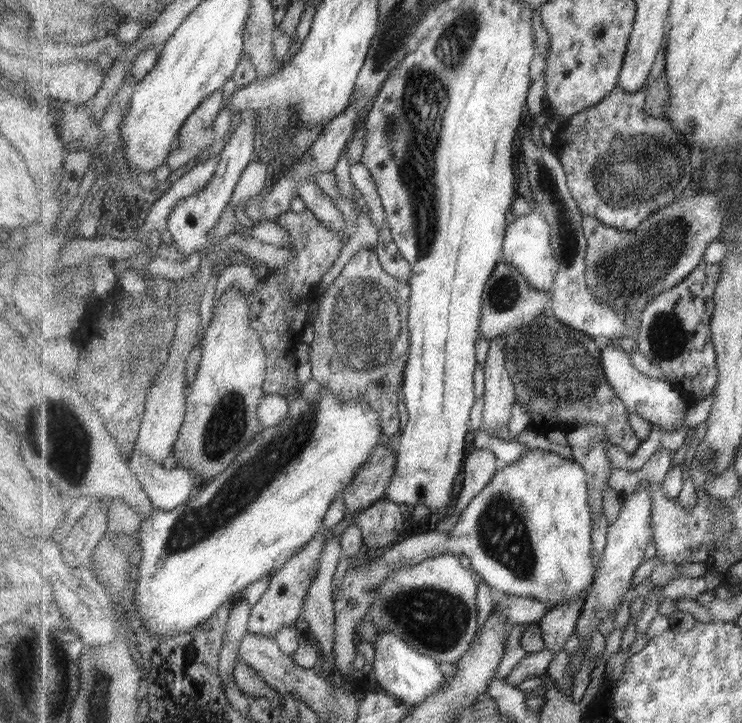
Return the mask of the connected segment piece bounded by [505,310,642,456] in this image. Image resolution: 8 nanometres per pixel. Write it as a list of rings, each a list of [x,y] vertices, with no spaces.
[[[551,310],[533,319],[527,326],[509,331],[505,334],[505,350],[507,350],[507,372],[510,372],[515,386],[518,402],[526,407],[531,414],[534,429],[542,428],[542,432],[553,429],[567,431],[575,426],[603,426],[609,441],[624,449],[629,456],[639,450],[639,440],[635,429],[629,424],[630,410],[626,408],[625,402],[617,395],[617,391],[609,384],[607,377],[603,374],[603,359],[601,359],[602,342],[593,340],[593,337],[585,332],[573,329],[563,323],[559,317],[555,317]]]

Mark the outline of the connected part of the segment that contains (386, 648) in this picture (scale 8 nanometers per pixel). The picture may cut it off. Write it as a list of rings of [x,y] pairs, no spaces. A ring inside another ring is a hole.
[[[381,629],[378,636],[378,642],[373,644],[375,657],[372,667],[378,684],[386,693],[393,694],[405,704],[415,706],[445,690],[450,680],[443,674],[435,658],[411,648],[405,640],[386,629]]]

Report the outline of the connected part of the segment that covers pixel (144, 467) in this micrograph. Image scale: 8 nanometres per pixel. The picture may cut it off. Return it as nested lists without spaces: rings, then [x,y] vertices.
[[[137,448],[128,455],[128,461],[155,508],[169,512],[191,500],[197,480],[189,469],[183,466],[164,468],[161,462],[151,460]]]

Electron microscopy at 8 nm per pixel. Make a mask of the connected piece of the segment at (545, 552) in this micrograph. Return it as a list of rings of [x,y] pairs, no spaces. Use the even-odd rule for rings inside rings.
[[[529,449],[517,462],[509,464],[507,467],[501,467],[497,474],[493,477],[493,480],[483,488],[483,490],[473,498],[471,504],[465,508],[462,514],[459,516],[456,525],[450,531],[440,532],[437,530],[429,530],[429,532],[423,532],[423,534],[415,534],[411,538],[407,538],[405,542],[399,540],[399,544],[395,543],[393,548],[389,547],[384,551],[384,555],[381,556],[373,564],[372,568],[355,568],[354,570],[348,570],[348,573],[343,580],[341,586],[333,586],[334,588],[334,598],[335,598],[335,636],[334,636],[334,656],[336,658],[335,669],[340,673],[340,675],[347,676],[351,678],[353,672],[355,672],[356,667],[354,666],[355,660],[357,658],[357,648],[355,648],[355,636],[356,627],[363,622],[365,616],[368,615],[369,608],[374,606],[374,602],[377,600],[379,594],[379,585],[399,569],[399,567],[405,567],[405,565],[413,565],[421,561],[430,559],[431,557],[436,557],[441,554],[455,554],[455,556],[464,557],[469,559],[469,565],[481,576],[489,586],[497,589],[503,593],[507,593],[513,596],[521,596],[524,598],[531,598],[543,602],[546,606],[555,607],[559,604],[565,603],[566,601],[577,601],[582,595],[587,595],[590,588],[595,582],[595,576],[597,575],[598,563],[593,560],[593,555],[591,555],[591,550],[593,550],[593,515],[591,515],[591,505],[590,505],[590,493],[587,471],[583,468],[582,464],[572,459],[567,459],[565,456],[560,455],[560,453],[541,450],[541,449]]]

